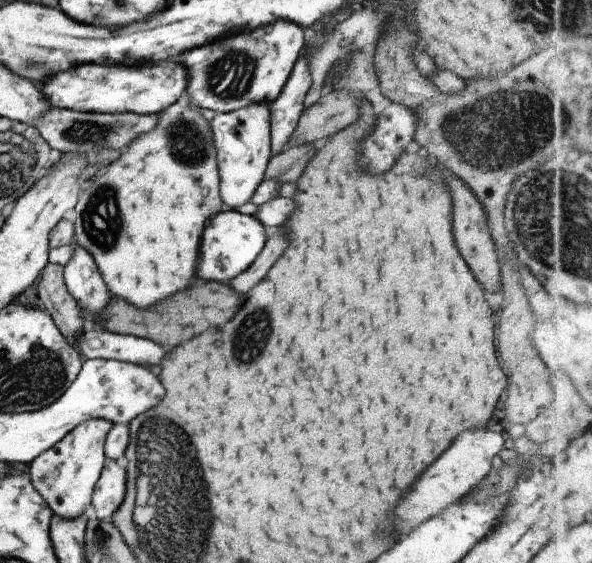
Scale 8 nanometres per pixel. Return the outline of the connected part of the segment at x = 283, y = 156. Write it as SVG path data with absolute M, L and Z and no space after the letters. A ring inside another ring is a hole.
M303 145L285 148L277 154L273 154L264 174L264 180L274 180L280 184L295 182L301 172L305 170L309 158L315 150L309 150Z

